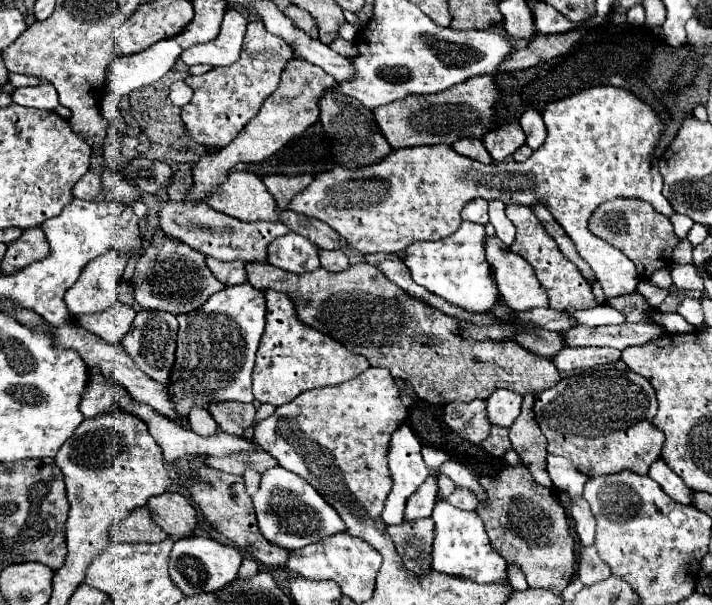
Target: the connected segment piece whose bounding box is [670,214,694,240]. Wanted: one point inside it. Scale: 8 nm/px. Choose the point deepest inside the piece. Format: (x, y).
(682, 224)

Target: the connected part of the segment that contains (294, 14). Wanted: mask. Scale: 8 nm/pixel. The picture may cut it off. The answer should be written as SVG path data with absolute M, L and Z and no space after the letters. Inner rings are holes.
M290 4L290 6L284 10L284 14L286 14L288 18L292 18L292 20L296 22L296 26L300 26L302 30L306 30L306 34L310 34L312 38L318 38L318 24L314 22L314 18L312 18L310 12L306 12L306 10Z

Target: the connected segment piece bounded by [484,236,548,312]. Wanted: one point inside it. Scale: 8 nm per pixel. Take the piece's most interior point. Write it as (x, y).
(518, 285)

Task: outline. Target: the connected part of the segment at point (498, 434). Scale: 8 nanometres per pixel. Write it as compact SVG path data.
M492 426L490 430L490 436L480 444L488 454L492 456L504 456L512 444L510 444L510 438L508 438L508 430L506 428L498 428L498 426Z

